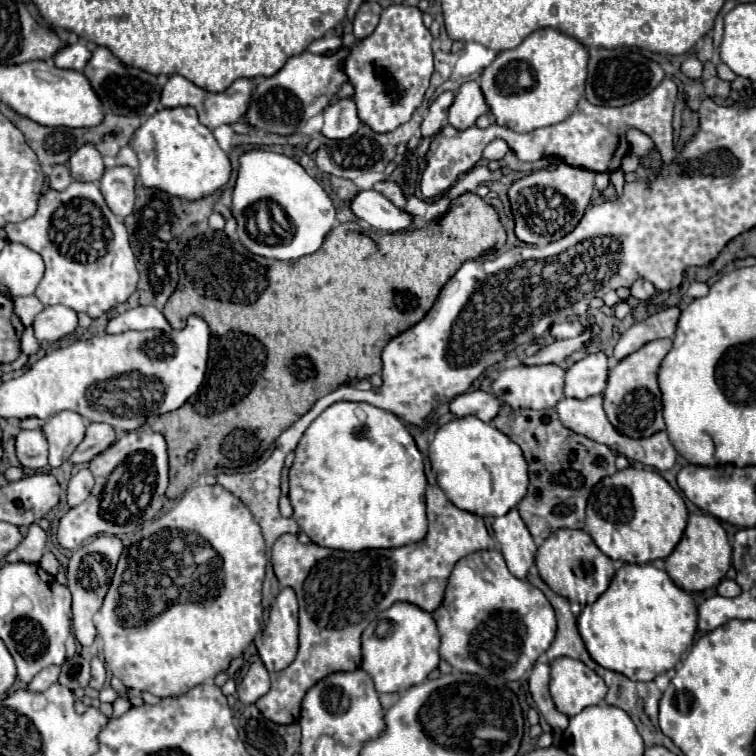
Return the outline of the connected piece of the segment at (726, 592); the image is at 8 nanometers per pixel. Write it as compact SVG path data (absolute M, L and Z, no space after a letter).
M724 579L724 581L718 585L718 595L722 595L722 597L738 597L740 593L742 593L742 589L738 587L736 581Z

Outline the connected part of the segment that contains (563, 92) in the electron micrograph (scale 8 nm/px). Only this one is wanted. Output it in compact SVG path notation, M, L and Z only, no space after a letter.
M538 29L516 49L500 51L482 71L480 89L498 125L516 133L528 133L564 121L584 95L588 51L570 35L556 29Z

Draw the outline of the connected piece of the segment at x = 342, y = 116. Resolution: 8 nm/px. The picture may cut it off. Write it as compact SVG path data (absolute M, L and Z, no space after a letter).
M352 97L332 101L330 107L326 107L322 115L324 115L322 135L326 135L328 139L348 139L362 125Z

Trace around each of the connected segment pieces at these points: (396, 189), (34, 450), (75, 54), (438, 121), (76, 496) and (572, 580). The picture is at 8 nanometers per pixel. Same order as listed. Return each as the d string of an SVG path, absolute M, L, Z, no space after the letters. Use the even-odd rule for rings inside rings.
M378 181L376 185L374 185L374 189L378 191L378 193L382 193L388 201L392 201L396 207L406 207L406 193L404 193L404 189L402 189L402 185L398 183L398 181Z
M24 429L16 437L16 457L22 467L42 469L48 465L48 443L40 429Z
M74 43L74 45L68 45L68 47L60 49L54 55L54 63L60 69L82 71L86 67L86 63L90 61L90 57L92 57L92 51L84 43Z
M446 91L446 93L438 95L438 99L430 105L428 115L424 117L424 121L422 121L422 125L420 125L422 137L434 137L434 135L442 129L442 125L444 125L444 121L446 121L448 107L450 107L450 103L452 103L452 97L454 97L454 93L452 93L452 91Z
M88 467L80 469L76 475L72 475L70 483L68 483L68 505L76 507L80 505L92 491L94 487L94 477L90 473Z
M562 528L552 533L536 553L536 567L544 583L558 595L566 597L570 603L576 603L581 608L584 604L594 603L606 589L614 575L614 563L606 557L583 530ZM574 551L574 555L572 555Z

